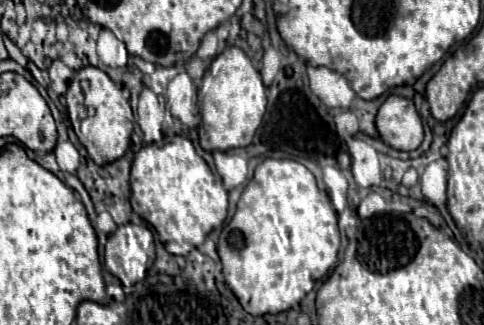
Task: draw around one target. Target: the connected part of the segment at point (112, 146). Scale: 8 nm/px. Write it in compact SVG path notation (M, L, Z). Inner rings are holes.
M86 66L76 72L65 94L68 119L79 142L86 150L88 156L96 164L110 164L124 156L130 144L132 134L132 108L130 108L130 91L127 87L116 85L106 72L94 66Z

